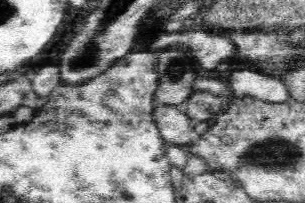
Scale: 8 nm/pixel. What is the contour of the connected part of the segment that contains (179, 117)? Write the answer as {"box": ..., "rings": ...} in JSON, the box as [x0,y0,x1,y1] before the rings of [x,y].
{"box":[152,106,198,147],"rings":[[[175,106],[154,107],[152,116],[160,136],[168,145],[176,144],[183,147],[198,138],[197,132],[193,130],[193,119],[187,117]]]}

